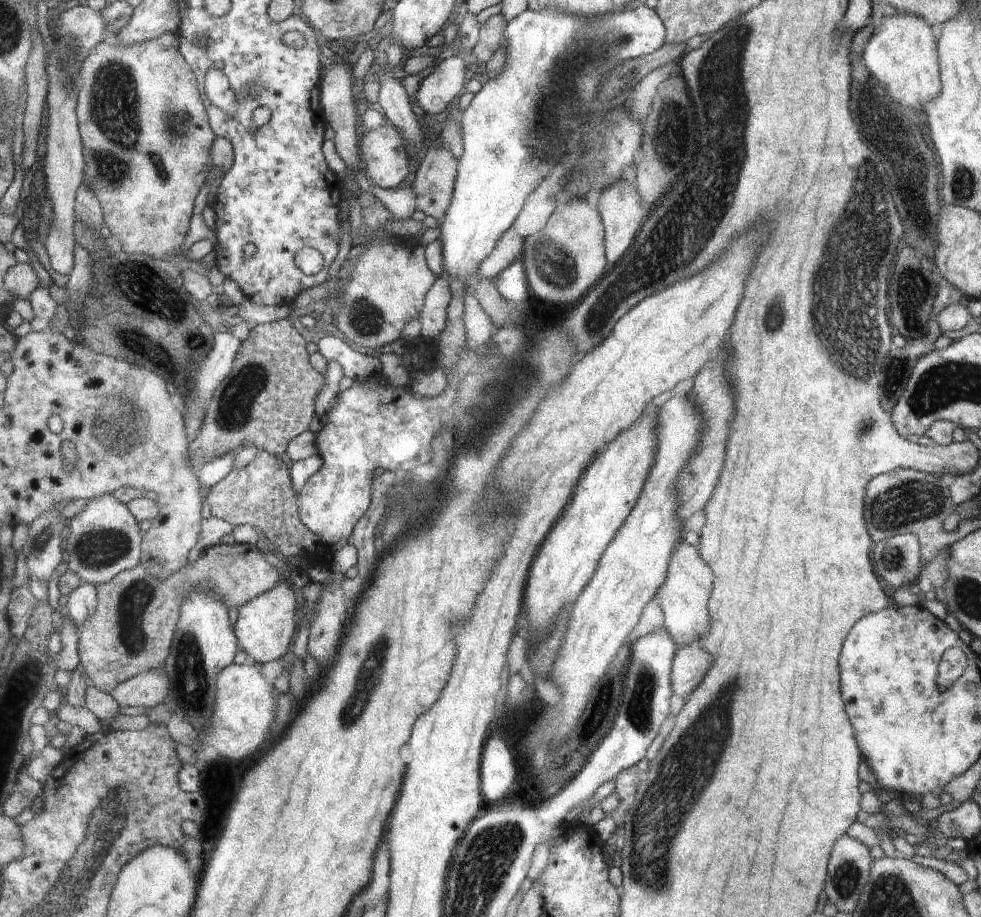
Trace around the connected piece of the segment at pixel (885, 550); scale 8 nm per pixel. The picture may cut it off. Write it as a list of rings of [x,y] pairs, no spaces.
[[[912,532],[892,534],[882,540],[874,551],[876,572],[894,590],[917,581],[924,564],[921,559],[920,542]]]

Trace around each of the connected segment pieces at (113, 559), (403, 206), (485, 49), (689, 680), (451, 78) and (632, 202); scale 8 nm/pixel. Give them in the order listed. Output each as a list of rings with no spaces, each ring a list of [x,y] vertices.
[[[113,494],[88,499],[80,513],[68,520],[65,558],[69,568],[76,570],[83,584],[106,584],[112,582],[122,572],[133,570],[142,563],[144,526],[132,514],[127,504],[120,502]]]
[[[408,180],[407,183],[394,190],[386,190],[372,184],[373,194],[381,196],[381,202],[391,213],[392,221],[400,222],[410,218],[415,212],[416,196],[412,193],[412,185]]]
[[[500,13],[491,16],[482,25],[478,42],[473,48],[473,54],[476,56],[478,63],[484,62],[484,64],[487,64],[498,49],[507,50],[507,41],[504,34],[506,25]]]
[[[699,639],[678,646],[672,671],[672,686],[675,690],[671,700],[672,715],[678,715],[683,708],[682,701],[702,682],[708,668],[712,668],[712,654],[702,648]]]
[[[458,54],[445,60],[437,60],[436,63],[438,63],[438,66],[434,68],[434,71],[429,76],[423,78],[418,90],[416,90],[416,96],[414,96],[416,104],[424,110],[428,118],[433,114],[440,114],[440,112],[450,109],[455,104],[458,94],[464,90],[466,84],[464,81],[466,66]]]
[[[633,177],[619,180],[618,183],[612,183],[610,187],[602,190],[598,199],[597,207],[599,208],[600,216],[603,217],[603,223],[607,231],[607,261],[609,268],[615,266],[616,263],[630,250],[630,246],[634,243],[635,236],[642,226],[642,222],[646,220],[646,212],[642,210],[640,204],[641,197],[637,188],[632,184]]]

